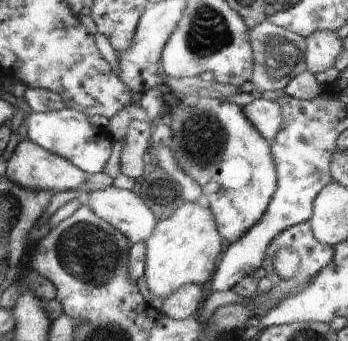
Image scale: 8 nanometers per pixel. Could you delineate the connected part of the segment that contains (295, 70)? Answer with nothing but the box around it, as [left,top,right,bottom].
[248,21,307,91]

